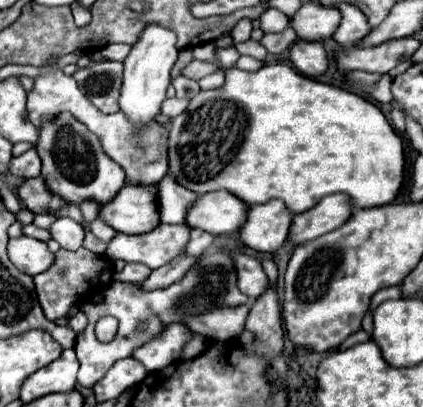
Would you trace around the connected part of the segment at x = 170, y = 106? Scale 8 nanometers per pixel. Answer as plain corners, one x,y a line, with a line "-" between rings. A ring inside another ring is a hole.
178,98
164,100
164,104
162,104
162,114
176,118
176,116
180,116
180,114
188,108
188,104
190,104
190,100
178,100

